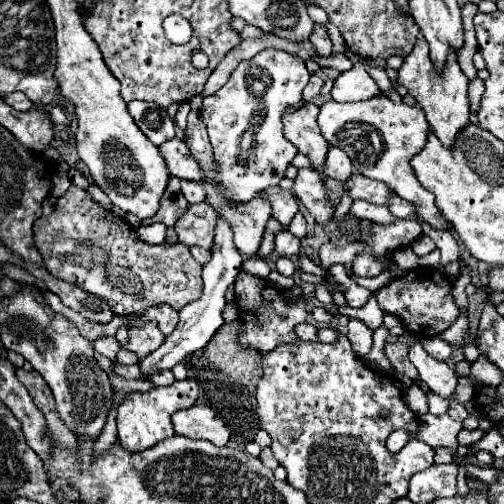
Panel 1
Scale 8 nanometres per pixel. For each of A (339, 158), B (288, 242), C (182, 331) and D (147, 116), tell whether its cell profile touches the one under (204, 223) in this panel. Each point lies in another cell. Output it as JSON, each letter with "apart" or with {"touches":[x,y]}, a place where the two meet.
{"A":"apart","B":"apart","C":{"touches":[213,231]},"D":"apart"}

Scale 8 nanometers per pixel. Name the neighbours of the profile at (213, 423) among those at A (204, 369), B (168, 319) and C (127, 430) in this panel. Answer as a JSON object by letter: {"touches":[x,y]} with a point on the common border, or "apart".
{"A":{"touches":[222,420]},"B":"apart","C":{"touches":[178,411]}}

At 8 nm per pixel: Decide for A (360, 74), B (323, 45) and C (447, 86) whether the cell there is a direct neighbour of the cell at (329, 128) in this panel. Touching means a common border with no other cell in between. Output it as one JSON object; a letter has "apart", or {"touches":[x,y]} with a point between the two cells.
{"A":{"touches":[357,101]},"B":"apart","C":{"touches":[424,114]}}

